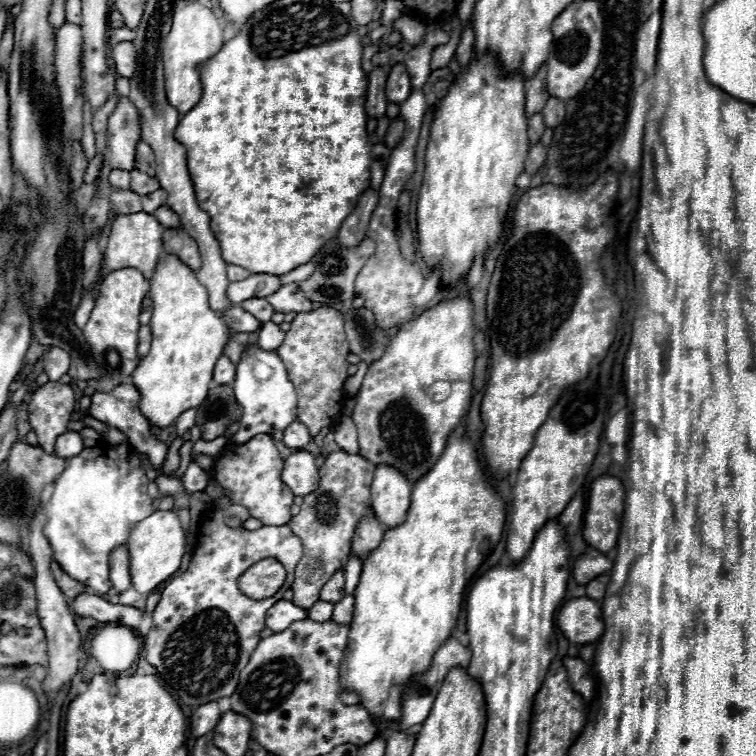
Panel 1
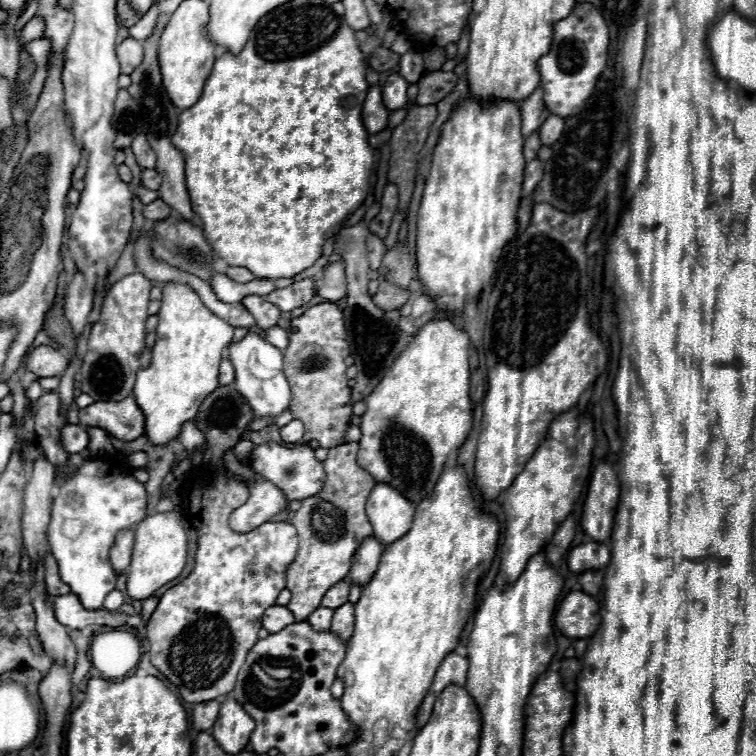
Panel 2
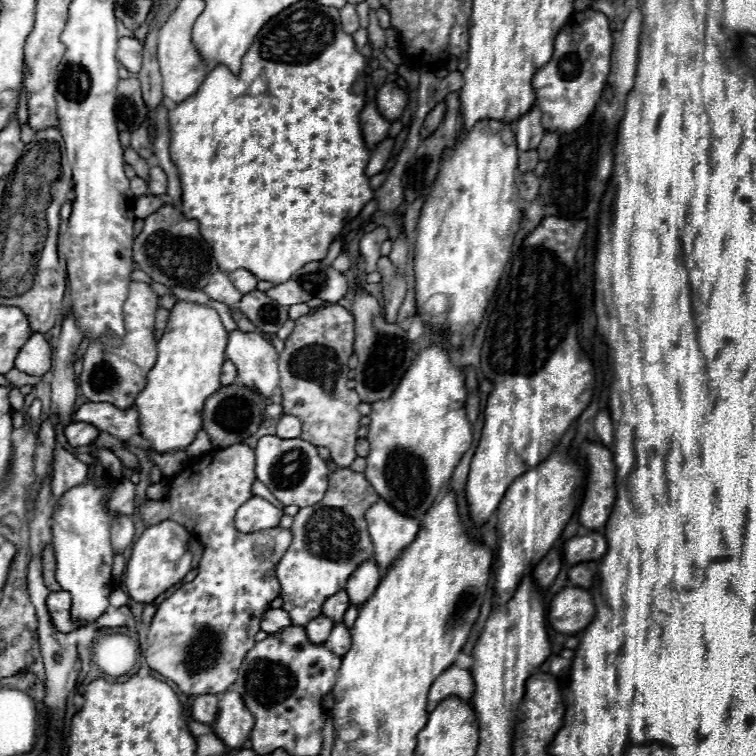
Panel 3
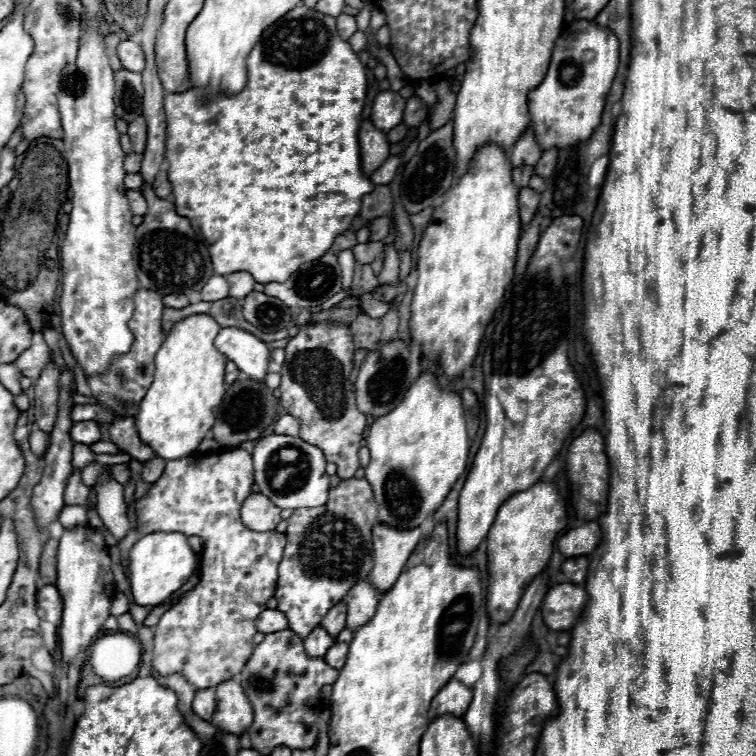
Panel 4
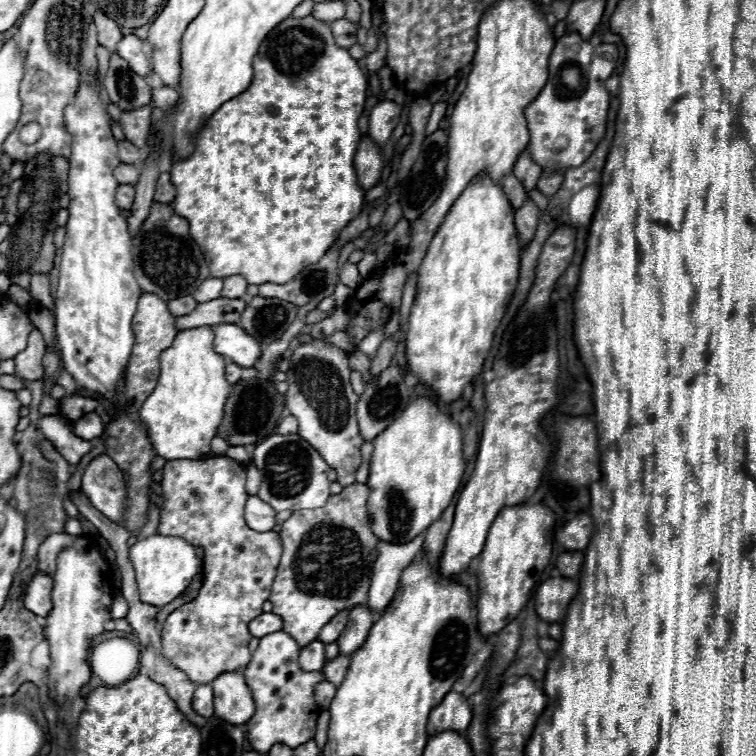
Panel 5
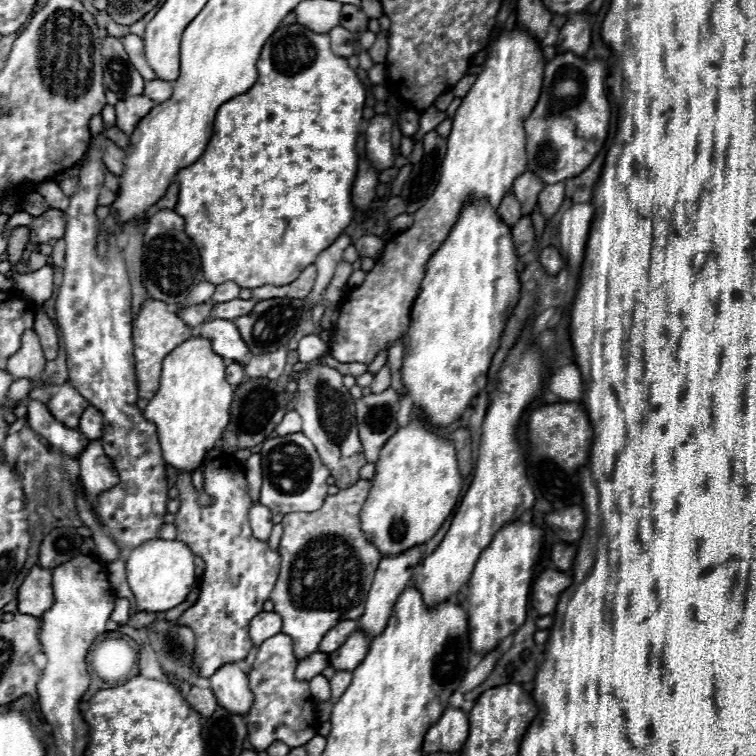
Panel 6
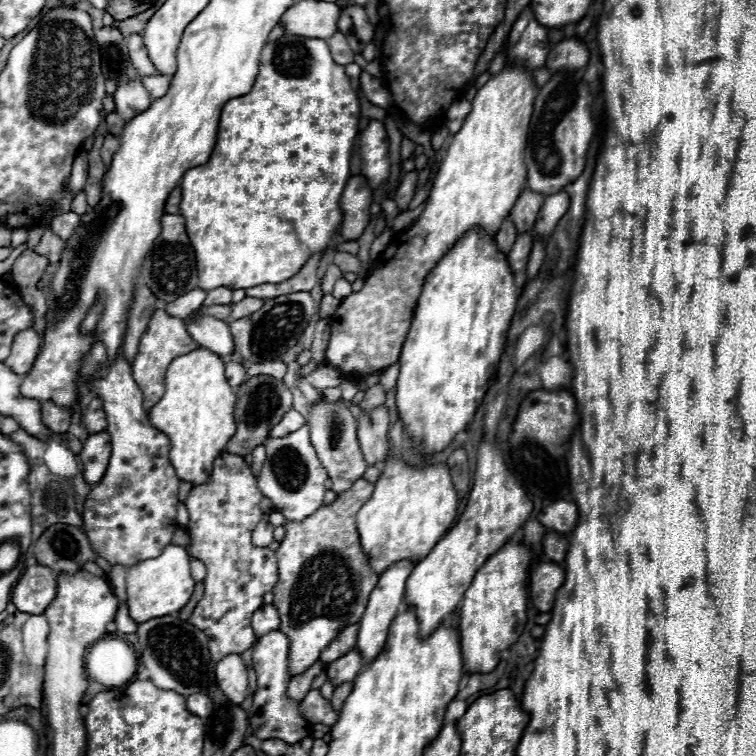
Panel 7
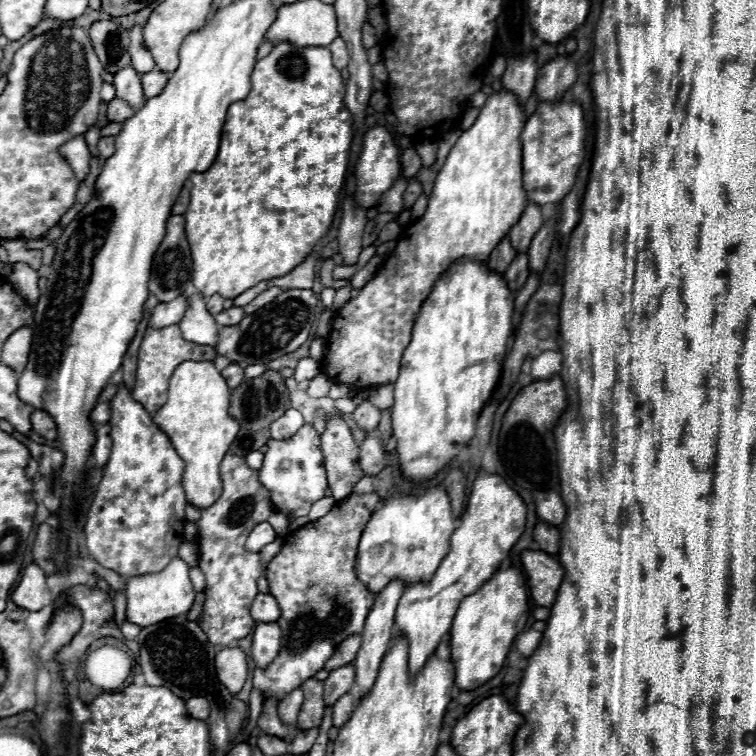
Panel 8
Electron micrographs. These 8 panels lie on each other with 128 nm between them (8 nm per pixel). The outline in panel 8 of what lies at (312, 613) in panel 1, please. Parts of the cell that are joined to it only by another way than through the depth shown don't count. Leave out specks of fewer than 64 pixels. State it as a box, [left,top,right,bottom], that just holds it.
[278,688,304,726]

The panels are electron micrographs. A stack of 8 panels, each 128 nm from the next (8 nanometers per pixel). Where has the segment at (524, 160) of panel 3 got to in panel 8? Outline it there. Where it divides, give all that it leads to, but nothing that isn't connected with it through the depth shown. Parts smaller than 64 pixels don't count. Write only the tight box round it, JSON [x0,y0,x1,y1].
[488,238,516,276]

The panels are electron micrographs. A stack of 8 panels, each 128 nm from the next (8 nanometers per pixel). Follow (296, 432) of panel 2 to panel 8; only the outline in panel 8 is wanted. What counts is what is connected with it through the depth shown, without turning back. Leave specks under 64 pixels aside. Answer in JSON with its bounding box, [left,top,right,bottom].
[272,408,304,440]

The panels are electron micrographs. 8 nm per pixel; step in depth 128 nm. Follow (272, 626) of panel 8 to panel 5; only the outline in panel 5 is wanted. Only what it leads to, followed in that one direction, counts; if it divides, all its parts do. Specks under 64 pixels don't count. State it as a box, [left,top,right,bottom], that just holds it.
[244,632,324,754]

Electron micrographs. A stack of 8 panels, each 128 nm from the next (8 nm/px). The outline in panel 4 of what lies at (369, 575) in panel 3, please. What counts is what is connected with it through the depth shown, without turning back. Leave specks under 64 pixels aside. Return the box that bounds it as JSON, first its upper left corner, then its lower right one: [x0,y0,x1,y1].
[344,580,378,632]

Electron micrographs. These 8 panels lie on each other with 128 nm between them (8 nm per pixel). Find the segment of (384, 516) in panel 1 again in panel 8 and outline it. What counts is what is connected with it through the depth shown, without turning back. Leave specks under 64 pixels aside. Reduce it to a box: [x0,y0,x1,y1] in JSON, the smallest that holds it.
[354,580,404,702]

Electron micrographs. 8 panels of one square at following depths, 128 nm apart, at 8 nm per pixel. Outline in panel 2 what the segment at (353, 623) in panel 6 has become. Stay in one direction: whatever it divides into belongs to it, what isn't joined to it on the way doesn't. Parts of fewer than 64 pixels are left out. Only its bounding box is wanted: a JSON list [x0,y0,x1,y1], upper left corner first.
[322,580,350,610]

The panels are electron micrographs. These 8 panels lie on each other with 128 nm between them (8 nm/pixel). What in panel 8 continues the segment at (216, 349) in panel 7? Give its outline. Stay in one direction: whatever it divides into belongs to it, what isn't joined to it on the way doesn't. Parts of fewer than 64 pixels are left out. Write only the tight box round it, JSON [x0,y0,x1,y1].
[178,294,218,346]

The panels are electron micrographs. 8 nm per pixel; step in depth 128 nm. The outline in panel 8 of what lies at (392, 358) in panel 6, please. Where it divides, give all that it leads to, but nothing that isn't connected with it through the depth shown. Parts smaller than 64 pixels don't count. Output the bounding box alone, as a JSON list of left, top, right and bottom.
[370,384,392,410]

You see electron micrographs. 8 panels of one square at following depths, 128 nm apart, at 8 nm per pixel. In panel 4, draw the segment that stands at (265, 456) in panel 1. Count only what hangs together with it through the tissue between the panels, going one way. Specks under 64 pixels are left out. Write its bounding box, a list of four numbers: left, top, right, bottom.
[242,494,280,532]

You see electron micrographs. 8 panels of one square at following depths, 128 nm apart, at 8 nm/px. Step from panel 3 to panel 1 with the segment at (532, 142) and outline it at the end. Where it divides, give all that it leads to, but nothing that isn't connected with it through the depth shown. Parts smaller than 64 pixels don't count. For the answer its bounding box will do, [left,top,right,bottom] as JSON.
[526,66,550,118]

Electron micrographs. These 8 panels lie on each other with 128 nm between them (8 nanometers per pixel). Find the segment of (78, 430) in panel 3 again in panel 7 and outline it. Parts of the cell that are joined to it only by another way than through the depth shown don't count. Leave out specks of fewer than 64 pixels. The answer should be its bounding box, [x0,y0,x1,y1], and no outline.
[82,398,106,434]

